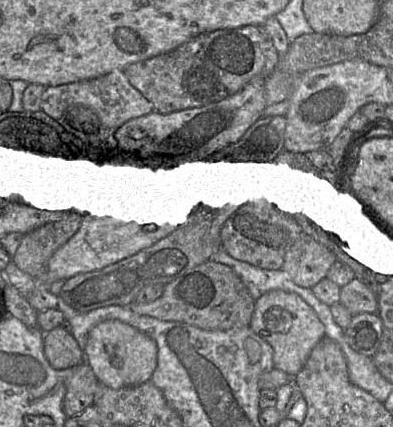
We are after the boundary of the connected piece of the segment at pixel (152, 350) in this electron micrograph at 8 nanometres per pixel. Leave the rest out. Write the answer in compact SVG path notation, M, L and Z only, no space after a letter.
M117 319L96 324L89 332L84 349L85 363L92 368L98 382L112 389L150 380L157 366L157 352L156 342L150 336Z

